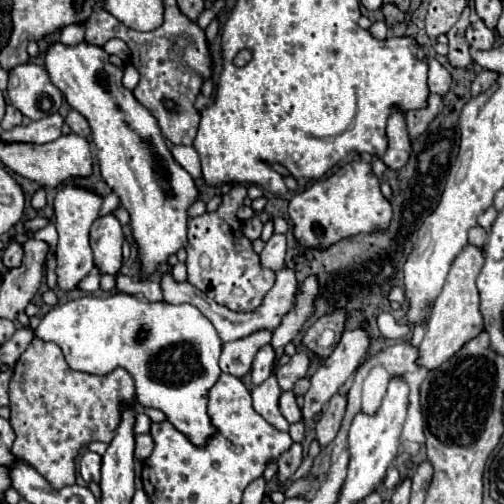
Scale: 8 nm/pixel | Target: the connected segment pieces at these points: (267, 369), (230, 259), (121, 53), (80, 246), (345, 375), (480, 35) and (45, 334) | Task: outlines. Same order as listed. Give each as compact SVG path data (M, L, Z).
M267 344L263 346L257 356L253 358L253 368L251 368L251 380L253 384L261 384L263 380L267 380L267 376L273 370L273 348Z
M235 184L229 194L223 196L221 206L215 212L205 212L189 220L187 234L187 268L189 282L217 304L235 312L253 312L263 304L265 294L275 284L275 272L261 266L259 254L255 254L251 240L243 234L237 218L237 208L247 198L247 188Z
M113 38L113 40L109 40L105 46L103 46L103 50L107 52L107 54L117 54L121 60L129 60L129 48L127 48L127 44L123 42L123 40L117 40L117 38Z
M63 186L55 196L55 226L59 234L57 244L57 286L65 292L75 290L79 282L91 274L93 270L93 254L89 248L89 228L99 216L103 198L95 192L75 188L75 186Z
M359 326L359 328L355 328L355 330L347 330L347 332L343 334L341 342L339 342L337 348L331 352L331 356L325 358L323 364L321 364L321 368L317 368L315 374L311 376L311 388L307 390L307 394L305 394L305 404L303 404L303 408L301 408L303 420L309 420L309 418L317 416L317 414L323 410L323 406L329 402L329 398L331 398L333 394L337 394L337 390L355 374L355 370L361 366L361 362L363 362L367 350L369 350L369 344L371 344L371 336L369 336L369 332L365 330L365 326Z
M477 20L467 28L467 42L475 50L491 50L495 44L495 32L487 28L483 20Z
M111 294L105 298L83 296L49 310L33 332L35 338L59 344L67 364L73 370L87 374L111 374L119 366L125 368L135 380L137 402L141 406L159 408L161 412L165 412L167 420L179 432L183 432L191 444L203 448L217 434L217 428L211 424L211 416L207 414L207 404L209 390L221 376L219 356L223 350L223 342L217 336L213 324L193 304L175 306L167 302L147 302L129 294Z

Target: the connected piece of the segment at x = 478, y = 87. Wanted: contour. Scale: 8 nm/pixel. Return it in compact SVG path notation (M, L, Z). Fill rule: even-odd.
M481 70L479 74L477 74L477 78L473 80L473 86L471 86L471 94L473 96L477 96L479 92L485 92L495 80L497 80L497 72L491 72L491 70Z

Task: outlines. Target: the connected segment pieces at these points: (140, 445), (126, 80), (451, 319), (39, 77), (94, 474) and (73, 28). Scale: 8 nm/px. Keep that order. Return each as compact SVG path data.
M137 434L135 436L135 458L137 460L147 460L149 454L153 452L153 438L149 434Z
M127 64L127 66L125 66L125 72L123 72L123 86L125 86L127 90L133 90L133 88L137 86L137 82L139 82L137 70L133 68L133 64Z
M467 244L451 264L447 282L437 296L427 322L427 332L423 342L419 344L419 364L429 370L439 368L445 360L449 360L465 342L475 338L483 330L483 316L479 310L479 292L475 280L485 264L485 254L481 248Z
M21 64L9 72L7 96L11 104L31 120L41 120L59 112L63 104L61 90L49 80L45 68L37 64Z
M85 452L79 460L79 472L85 482L99 482L101 478L101 456L95 452Z
M71 24L61 30L61 44L77 46L81 42L83 42L83 26L81 24Z

